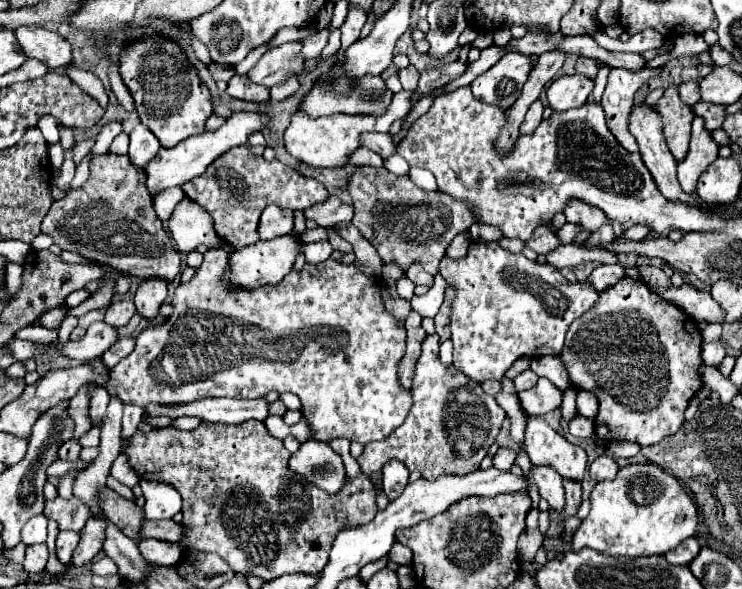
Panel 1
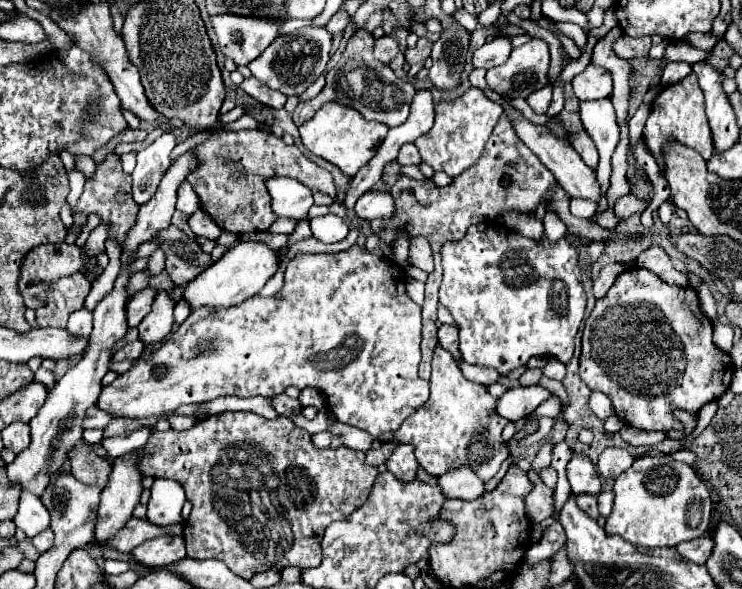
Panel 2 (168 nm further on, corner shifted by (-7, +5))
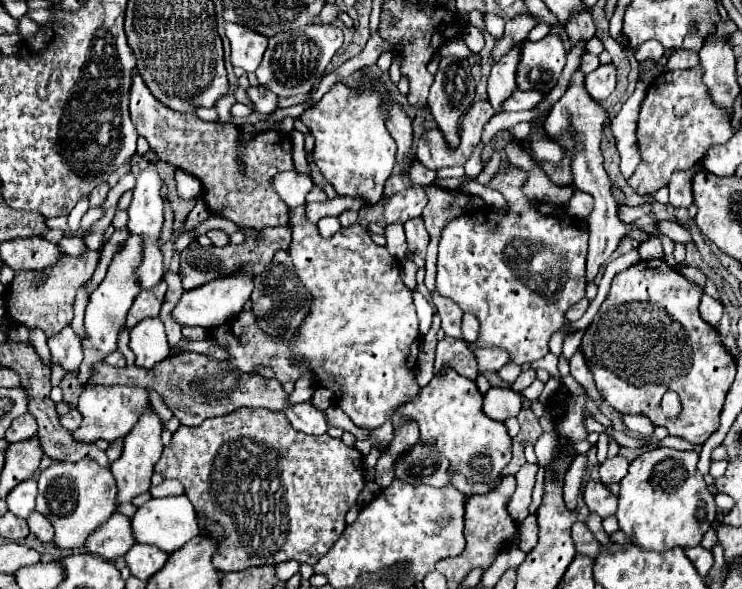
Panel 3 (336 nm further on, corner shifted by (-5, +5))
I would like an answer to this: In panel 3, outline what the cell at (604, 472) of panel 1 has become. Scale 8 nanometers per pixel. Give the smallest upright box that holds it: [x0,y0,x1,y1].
[599,456,629,484]

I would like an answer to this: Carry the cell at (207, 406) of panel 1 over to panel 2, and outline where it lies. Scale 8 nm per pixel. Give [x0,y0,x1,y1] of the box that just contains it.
[271,394,301,416]

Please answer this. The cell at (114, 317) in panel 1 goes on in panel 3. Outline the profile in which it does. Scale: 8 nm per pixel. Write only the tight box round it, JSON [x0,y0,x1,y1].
[125,282,167,330]

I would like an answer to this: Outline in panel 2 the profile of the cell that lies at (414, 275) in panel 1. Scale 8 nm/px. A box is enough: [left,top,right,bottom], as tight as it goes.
[409,236,433,272]

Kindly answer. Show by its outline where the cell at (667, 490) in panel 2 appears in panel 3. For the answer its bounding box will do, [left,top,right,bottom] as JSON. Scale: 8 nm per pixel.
[617,448,717,552]

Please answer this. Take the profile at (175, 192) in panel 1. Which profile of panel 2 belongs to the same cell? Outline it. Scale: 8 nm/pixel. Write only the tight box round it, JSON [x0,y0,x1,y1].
[175,184,199,214]

